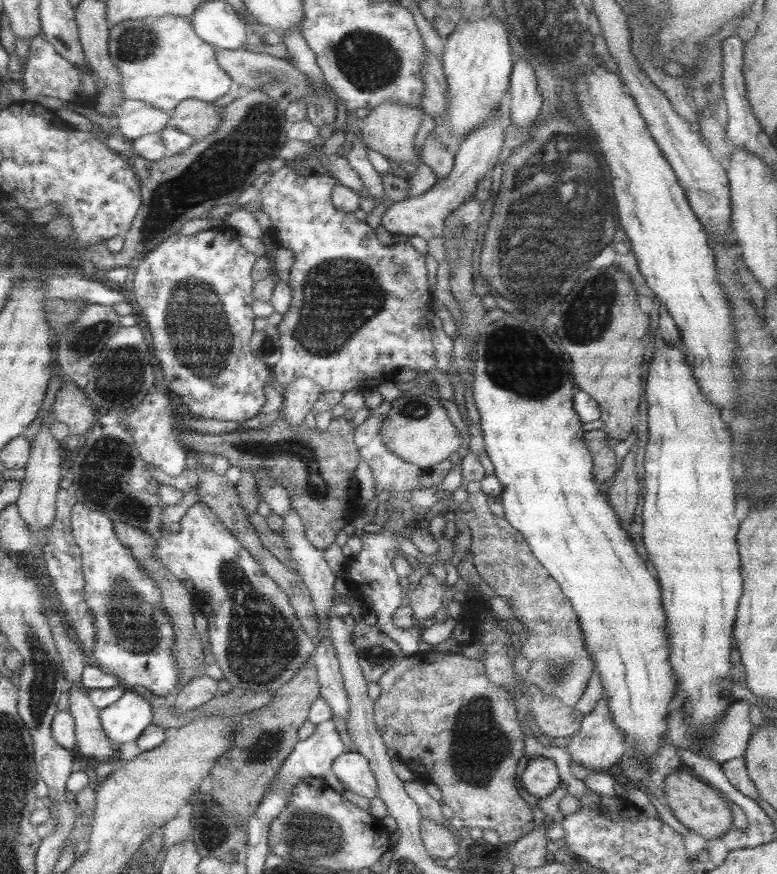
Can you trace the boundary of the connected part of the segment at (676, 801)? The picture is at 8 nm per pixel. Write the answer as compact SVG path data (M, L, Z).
M677 770L666 778L662 789L673 816L686 826L691 834L695 833L711 841L730 833L730 828L733 827L733 817L727 800L718 790L701 781L698 776Z

